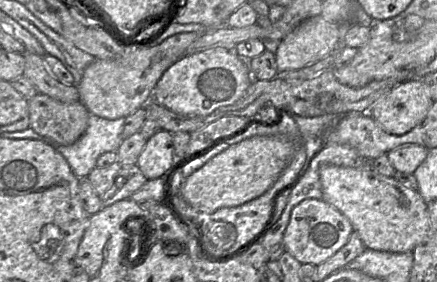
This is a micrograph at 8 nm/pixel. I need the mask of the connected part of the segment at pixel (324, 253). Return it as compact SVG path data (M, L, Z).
M305 199L291 211L284 232L284 249L301 264L318 266L337 253L349 240L353 226L339 210L323 199Z

